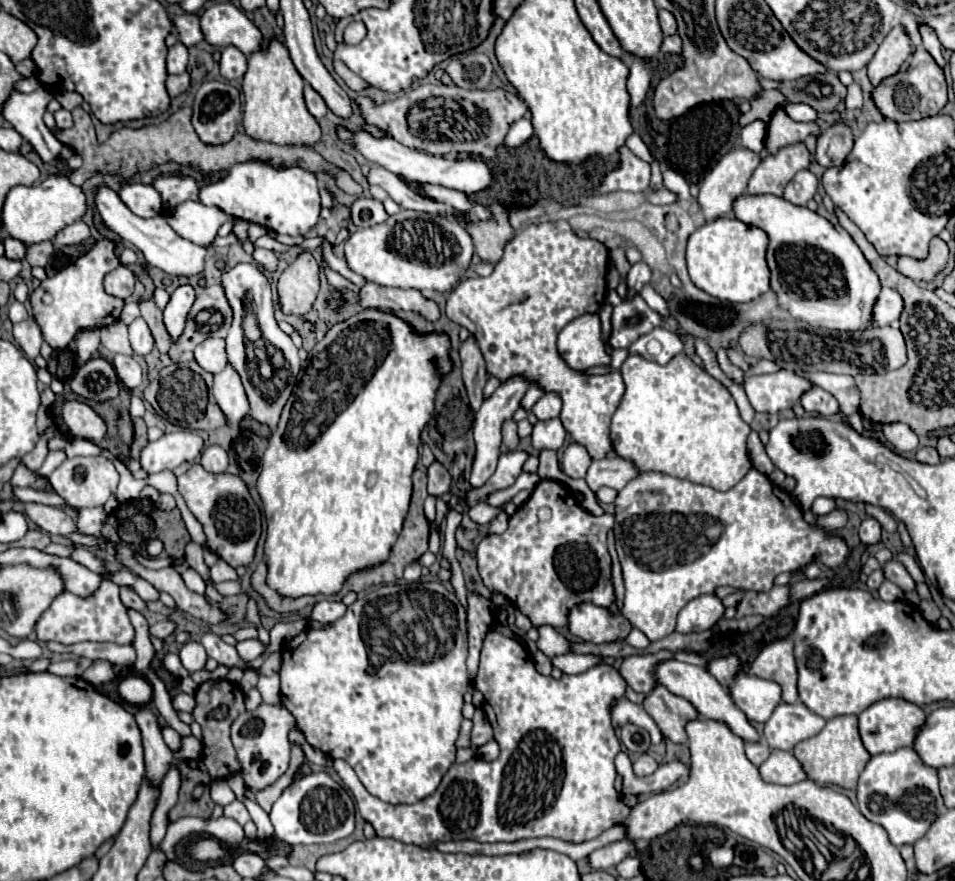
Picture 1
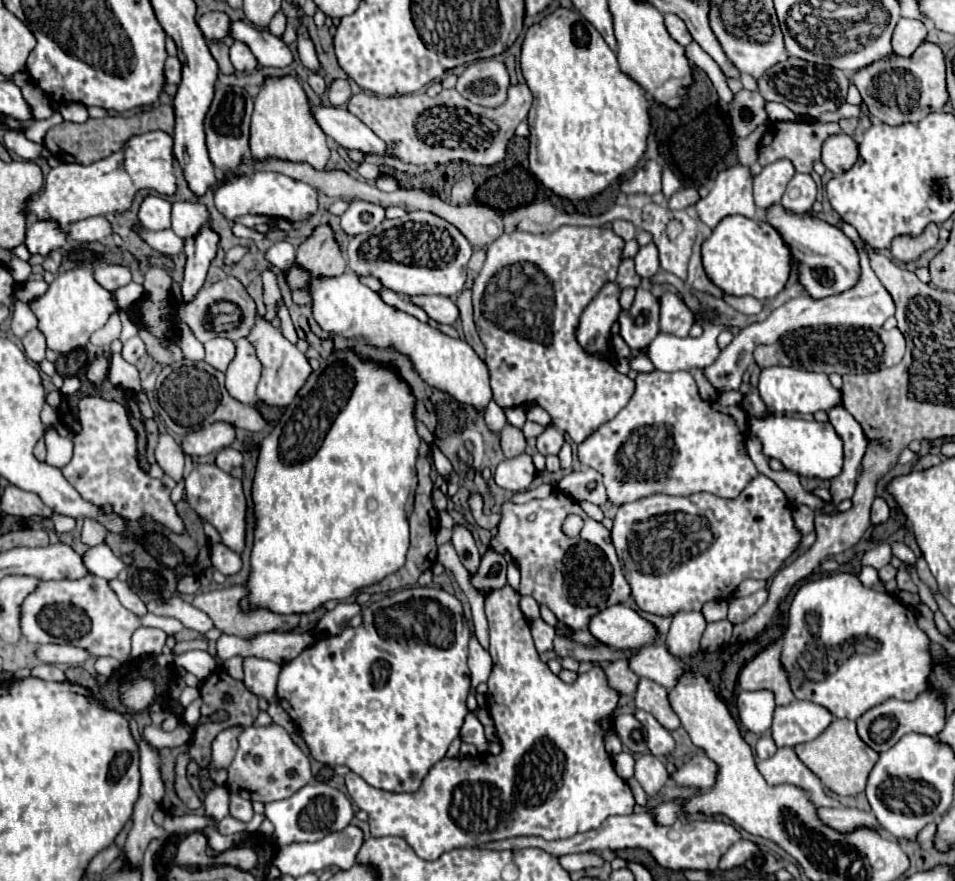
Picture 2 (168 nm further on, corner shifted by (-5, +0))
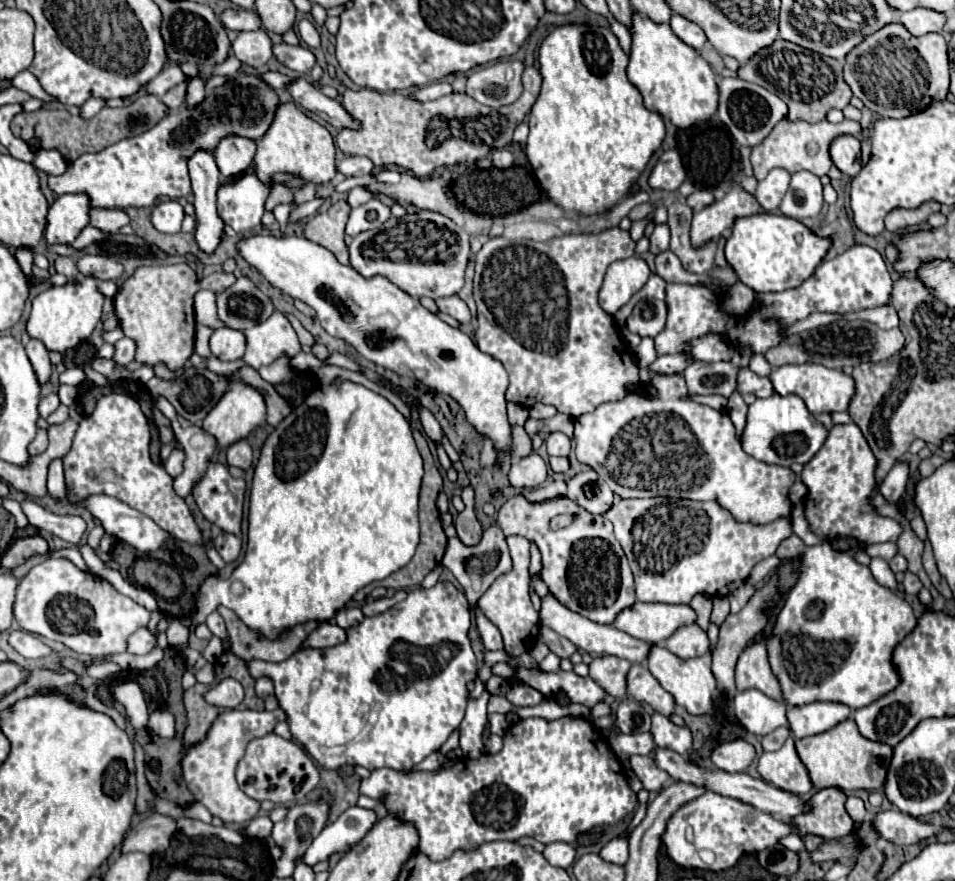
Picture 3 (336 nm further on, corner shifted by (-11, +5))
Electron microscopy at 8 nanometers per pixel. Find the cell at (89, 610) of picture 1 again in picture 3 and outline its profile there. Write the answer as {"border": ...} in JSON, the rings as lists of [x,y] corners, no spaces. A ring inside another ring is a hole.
{"border":[[[47,557],[23,577],[17,587],[13,613],[21,629],[59,641],[87,657],[123,653],[129,635],[145,627],[151,615],[145,607],[115,591],[107,581],[77,569],[67,557]]]}

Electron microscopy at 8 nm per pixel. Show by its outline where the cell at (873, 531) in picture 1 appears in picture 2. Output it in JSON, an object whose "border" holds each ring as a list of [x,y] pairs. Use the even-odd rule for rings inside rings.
{"border":[[[875,498],[873,508],[871,508],[871,522],[873,522],[873,526],[883,524],[887,518],[889,518],[889,506],[887,506],[887,502],[883,498]]]}

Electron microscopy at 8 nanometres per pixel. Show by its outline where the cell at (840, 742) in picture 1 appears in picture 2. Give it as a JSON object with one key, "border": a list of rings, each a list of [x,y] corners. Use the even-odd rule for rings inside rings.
{"border":[[[837,718],[819,738],[795,746],[795,752],[799,754],[799,760],[821,778],[823,786],[843,796],[855,796],[865,790],[867,776],[879,758],[879,754],[859,738],[855,730],[855,722],[837,720]]]}

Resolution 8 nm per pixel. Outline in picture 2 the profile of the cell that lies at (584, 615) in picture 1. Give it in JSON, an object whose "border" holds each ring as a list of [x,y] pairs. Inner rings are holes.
{"border":[[[615,604],[591,616],[587,630],[605,646],[627,650],[651,644],[657,630],[627,604]]]}

